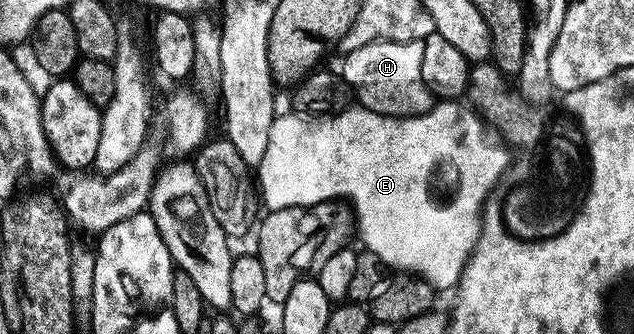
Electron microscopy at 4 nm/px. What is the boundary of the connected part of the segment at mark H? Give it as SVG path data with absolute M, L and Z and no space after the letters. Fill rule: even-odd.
M423 41L371 42L357 50L347 51L344 57L342 77L354 91L354 98L365 110L373 110L391 118L405 118L409 115L410 102L418 101L427 93L427 86L421 78Z

